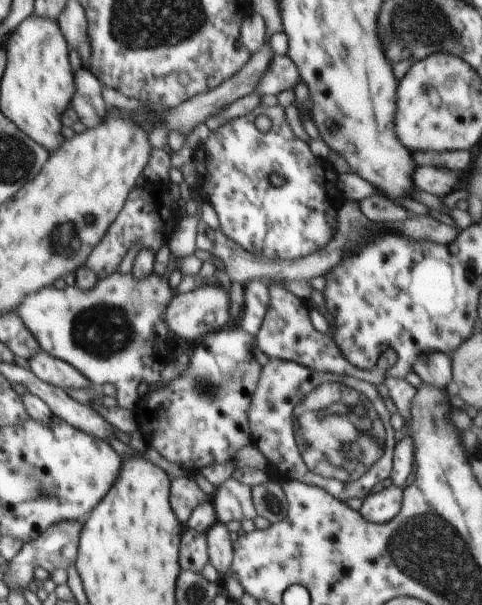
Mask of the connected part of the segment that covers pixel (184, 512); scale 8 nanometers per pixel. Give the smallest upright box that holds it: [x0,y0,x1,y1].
[170,475,209,523]

